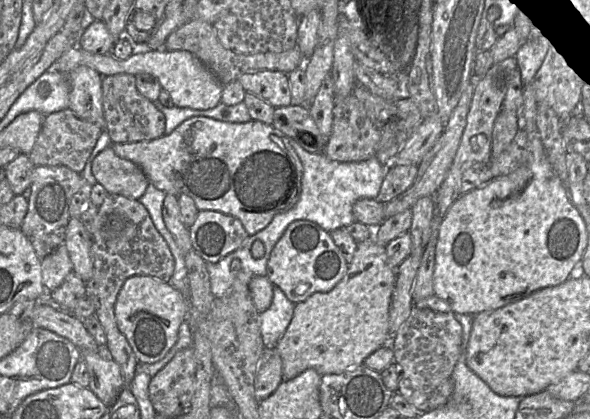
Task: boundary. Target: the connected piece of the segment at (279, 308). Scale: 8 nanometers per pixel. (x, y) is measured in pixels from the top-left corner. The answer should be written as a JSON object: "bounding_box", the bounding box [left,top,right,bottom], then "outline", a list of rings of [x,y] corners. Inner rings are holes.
{"bounding_box":[259,285,295,348],"outline":[[[273,285],[270,307],[259,314],[259,327],[263,344],[273,348],[285,333],[293,317],[295,304],[289,301],[282,290]]]}

